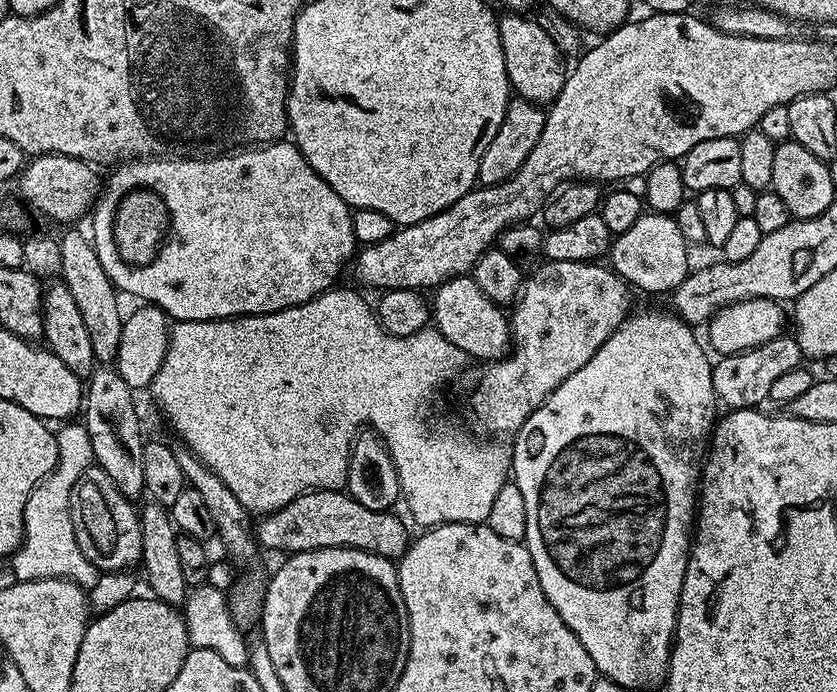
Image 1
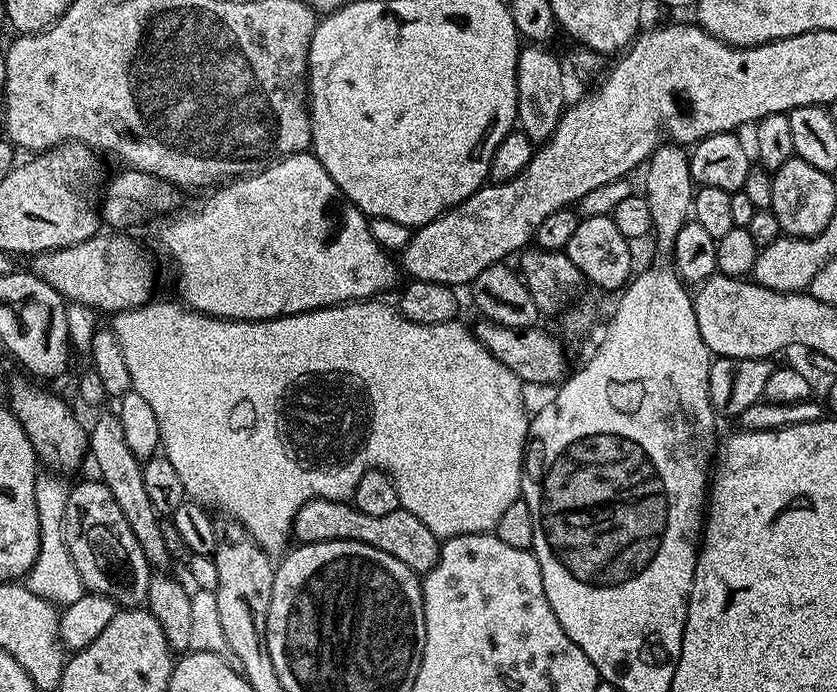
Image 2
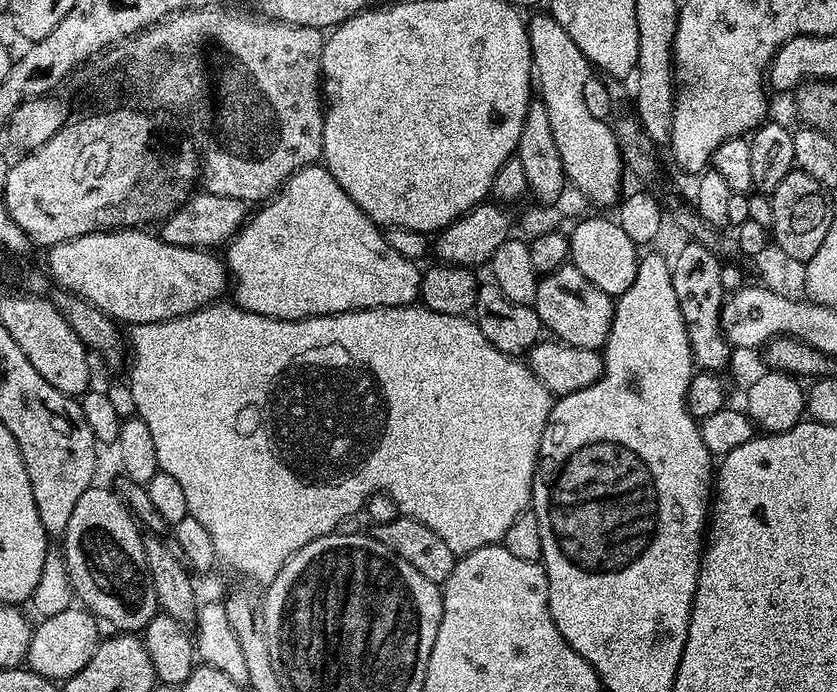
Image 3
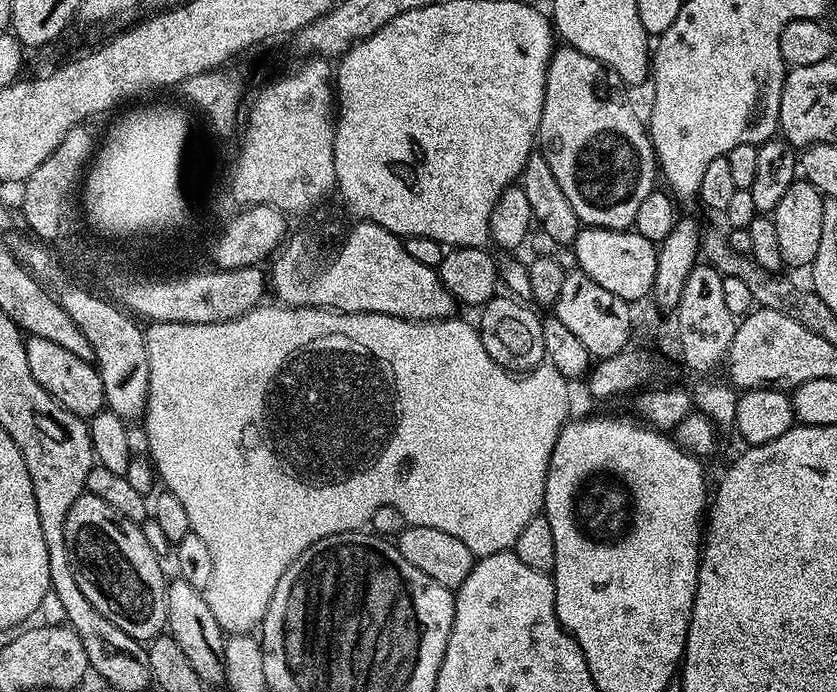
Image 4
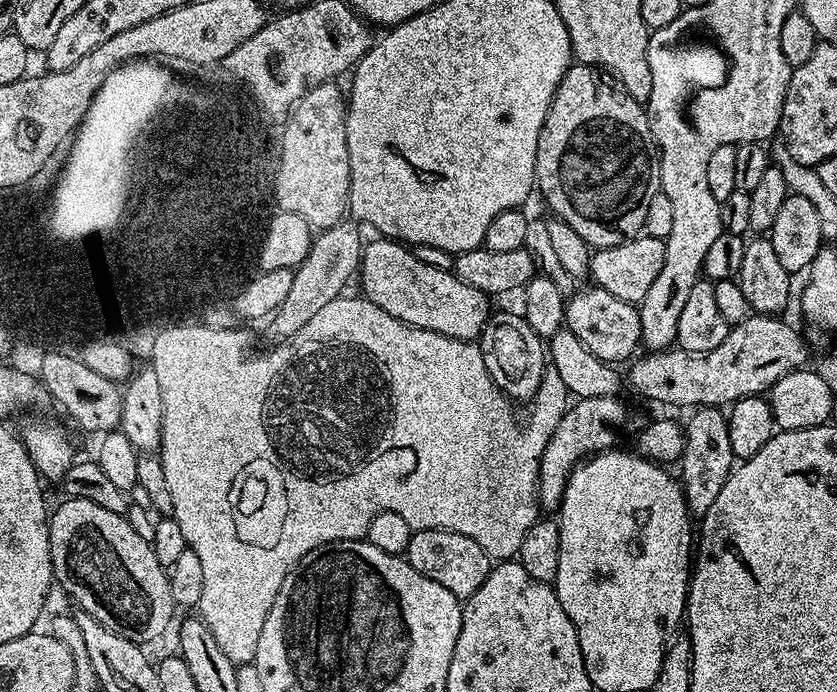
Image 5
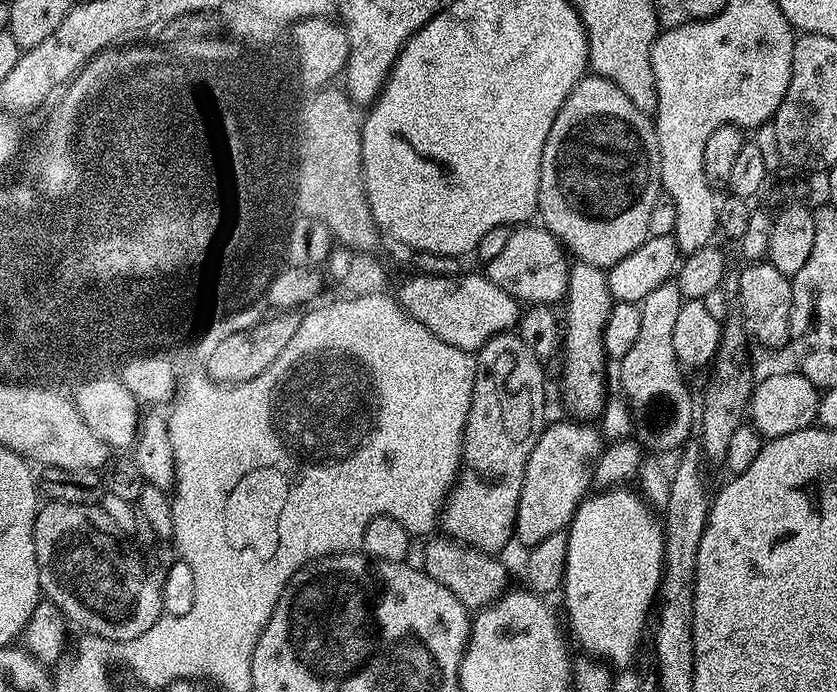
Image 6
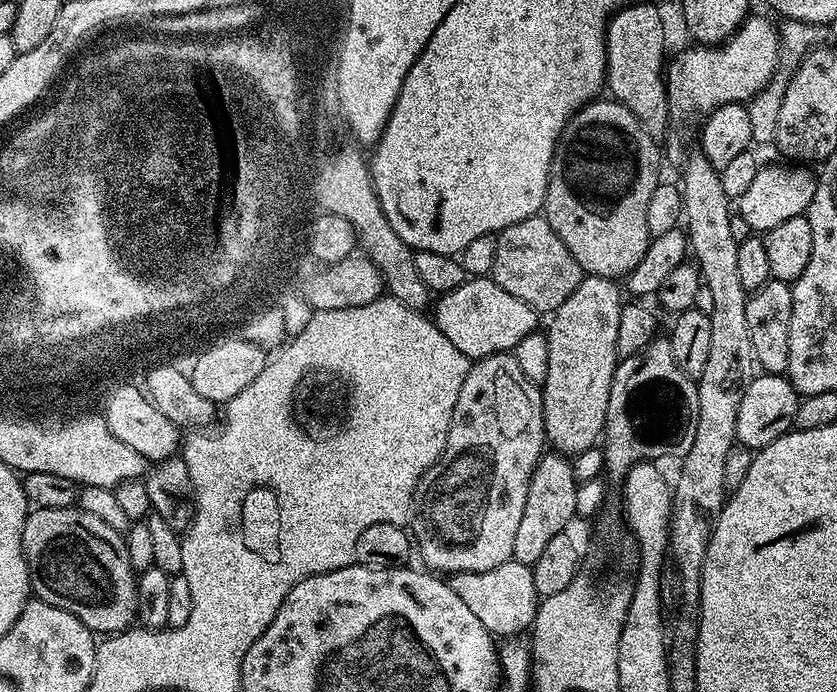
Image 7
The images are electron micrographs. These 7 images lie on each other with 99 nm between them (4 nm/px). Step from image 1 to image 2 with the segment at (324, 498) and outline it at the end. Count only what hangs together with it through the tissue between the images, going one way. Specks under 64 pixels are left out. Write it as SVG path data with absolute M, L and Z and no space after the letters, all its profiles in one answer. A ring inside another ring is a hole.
M311 500L306 502L306 506L302 506L294 518L292 536L295 539L298 538L297 541L300 544L317 544L318 542L334 542L335 540L362 542L366 546L374 546L374 550L386 550L386 554L398 558L398 562L406 562L406 566L410 566L410 570L417 574L429 572L436 565L440 557L442 543L441 537L434 535L430 526L418 522L418 518L414 518L414 514L410 514L402 507L394 510L394 514L362 514L351 503L343 500Z

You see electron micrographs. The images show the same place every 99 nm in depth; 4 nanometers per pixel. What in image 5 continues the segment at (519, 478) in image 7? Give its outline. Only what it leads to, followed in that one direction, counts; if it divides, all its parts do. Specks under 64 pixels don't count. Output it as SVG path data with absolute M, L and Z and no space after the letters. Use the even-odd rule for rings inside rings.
M500 312L489 315L484 323L484 331L478 337L481 352L484 353L484 361L488 367L488 373L500 391L513 402L531 402L544 381L546 367L546 344L540 336L530 330L523 315L512 312Z

